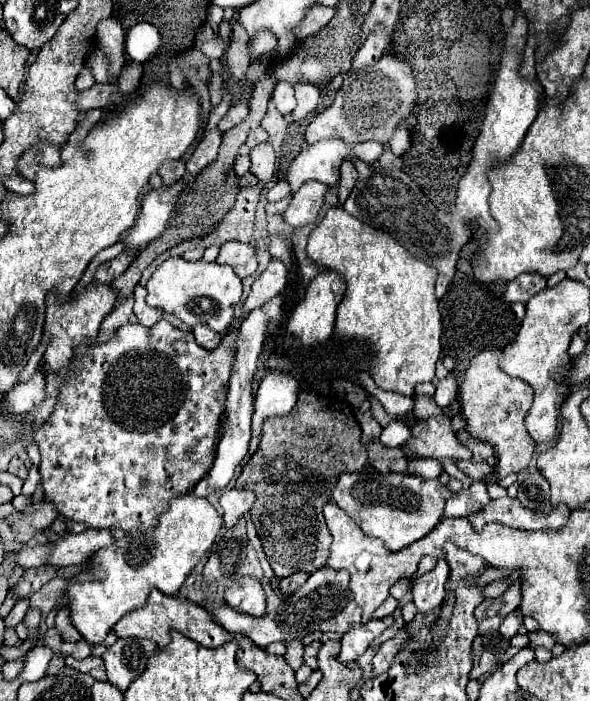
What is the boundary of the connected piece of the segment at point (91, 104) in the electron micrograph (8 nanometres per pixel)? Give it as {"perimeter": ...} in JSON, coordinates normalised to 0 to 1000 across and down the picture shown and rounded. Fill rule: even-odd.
{"perimeter":[[[161,118],[154,127],[147,130],[137,130],[134,133],[134,158],[151,158],[151,155],[175,155],[185,150],[185,141],[188,141],[188,130],[198,133],[198,121],[192,118]]]}

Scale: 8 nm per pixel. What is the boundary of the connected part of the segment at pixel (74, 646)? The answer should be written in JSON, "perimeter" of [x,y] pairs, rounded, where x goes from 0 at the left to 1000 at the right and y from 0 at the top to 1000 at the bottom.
{"perimeter":[[[137,912],[131,917],[107,917],[103,920],[103,932],[107,934],[124,934],[127,940],[144,940],[147,934],[154,934],[154,926],[158,926],[158,920],[147,917],[144,912]]]}

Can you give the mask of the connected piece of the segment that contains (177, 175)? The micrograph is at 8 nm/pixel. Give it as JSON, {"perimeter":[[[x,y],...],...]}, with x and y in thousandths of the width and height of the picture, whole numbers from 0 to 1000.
{"perimeter":[[[307,227],[300,230],[283,230],[269,238],[269,250],[276,252],[276,264],[293,264],[314,250],[314,233]]]}

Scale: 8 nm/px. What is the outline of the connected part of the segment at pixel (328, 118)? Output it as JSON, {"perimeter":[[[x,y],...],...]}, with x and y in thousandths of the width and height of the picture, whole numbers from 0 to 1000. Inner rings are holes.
{"perimeter":[[[656,76],[646,81],[642,90],[632,90],[622,98],[608,98],[608,104],[585,107],[585,116],[571,130],[561,153],[534,164],[517,187],[517,198],[520,204],[537,204],[544,198],[571,195],[595,207],[632,198],[646,207],[656,207],[666,187],[683,170],[690,170],[690,161],[697,161],[707,147],[710,124],[697,93]]]}

